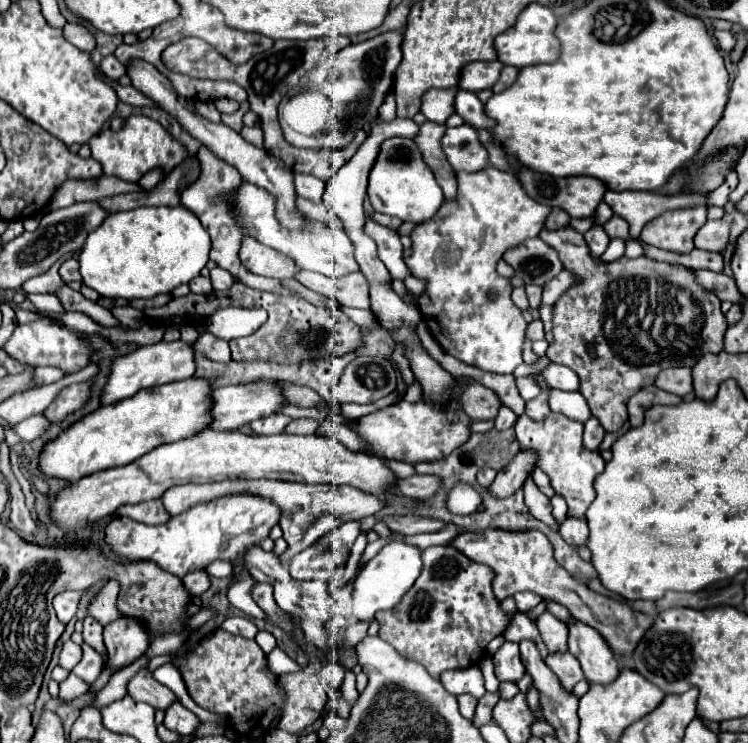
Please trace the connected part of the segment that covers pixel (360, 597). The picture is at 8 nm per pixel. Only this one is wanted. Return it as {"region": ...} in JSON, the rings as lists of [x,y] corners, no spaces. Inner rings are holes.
{"region":[[[392,540],[370,562],[366,562],[364,570],[360,572],[358,580],[354,582],[352,620],[356,620],[356,622],[370,622],[370,620],[374,620],[376,612],[394,608],[402,600],[402,596],[412,588],[416,578],[420,576],[420,568],[422,568],[420,554],[422,552],[416,546]]]}

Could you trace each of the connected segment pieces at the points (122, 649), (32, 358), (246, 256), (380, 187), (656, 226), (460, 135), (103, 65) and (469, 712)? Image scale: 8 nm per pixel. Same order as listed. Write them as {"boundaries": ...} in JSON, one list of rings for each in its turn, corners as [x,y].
{"boundaries":[[[[118,616],[104,626],[104,642],[110,654],[110,668],[122,668],[140,658],[150,646],[150,632],[138,618]]],[[[42,318],[42,320],[28,322],[28,324],[18,324],[12,338],[6,342],[6,352],[8,352],[10,358],[18,360],[20,364],[28,364],[32,368],[54,366],[54,368],[60,368],[64,374],[74,374],[90,362],[94,348],[88,344],[86,338],[74,334],[68,328],[58,326],[52,320]]],[[[246,236],[242,240],[238,256],[240,256],[242,266],[248,272],[258,274],[258,276],[284,280],[284,278],[292,278],[298,272],[292,260],[288,260],[284,254],[272,248],[264,248],[264,244],[260,244],[258,240],[252,240],[252,236]]],[[[388,138],[382,144],[376,164],[370,172],[368,198],[376,212],[396,216],[402,222],[414,224],[430,220],[444,202],[442,188],[436,184],[430,168],[424,164],[420,150],[416,148],[416,144],[412,144],[412,138]]],[[[698,204],[682,210],[668,210],[648,222],[640,234],[644,244],[670,250],[690,252],[694,248],[694,236],[706,222],[706,206]]],[[[462,124],[458,128],[446,128],[440,146],[446,160],[452,168],[456,168],[456,172],[474,172],[488,166],[488,152],[482,148],[476,132],[468,124]]],[[[114,54],[102,58],[102,62],[100,62],[100,70],[102,70],[108,78],[114,78],[114,80],[118,80],[122,74],[126,74],[126,68],[116,60]]],[[[458,696],[458,704],[460,704],[460,714],[468,720],[474,718],[474,710],[476,710],[476,704],[478,700],[472,698],[472,696]]]]}

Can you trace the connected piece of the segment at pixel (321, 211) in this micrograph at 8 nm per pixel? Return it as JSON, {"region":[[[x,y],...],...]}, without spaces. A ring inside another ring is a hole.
{"region":[[[297,195],[298,208],[312,219],[325,222],[328,219],[328,210],[323,202],[312,202]]]}

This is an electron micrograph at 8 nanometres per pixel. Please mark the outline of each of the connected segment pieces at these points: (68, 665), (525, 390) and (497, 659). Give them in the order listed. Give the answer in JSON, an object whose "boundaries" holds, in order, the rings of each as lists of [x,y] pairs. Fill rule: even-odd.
{"boundaries":[[[[72,640],[64,642],[62,650],[60,652],[60,666],[68,672],[72,672],[72,668],[80,662],[82,658],[83,650],[81,645],[74,644]]],[[[534,376],[518,378],[516,382],[518,382],[518,390],[520,390],[520,396],[522,396],[524,400],[532,400],[534,396],[538,396],[540,388],[536,388],[536,384],[534,384]]],[[[504,642],[504,646],[492,654],[492,662],[494,662],[496,678],[500,682],[504,682],[504,680],[518,682],[526,672],[524,664],[520,660],[520,652],[518,652],[516,642]]]]}

